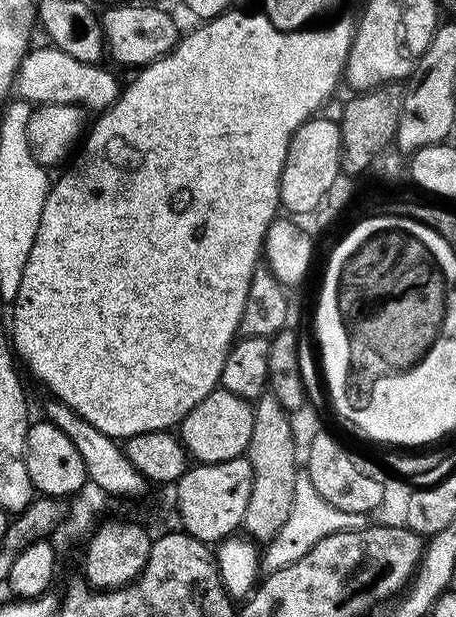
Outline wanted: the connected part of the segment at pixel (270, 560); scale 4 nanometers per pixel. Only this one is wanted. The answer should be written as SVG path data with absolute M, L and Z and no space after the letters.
M304 467L298 468L291 514L287 517L287 522L283 525L280 533L264 548L260 561L261 575L270 575L276 569L281 569L283 565L293 564L300 557L303 557L304 553L311 549L311 546L317 544L323 537L330 536L331 533L357 530L366 526L366 523L366 516L347 513L345 510L335 509L334 506L331 506L316 492L309 471Z

